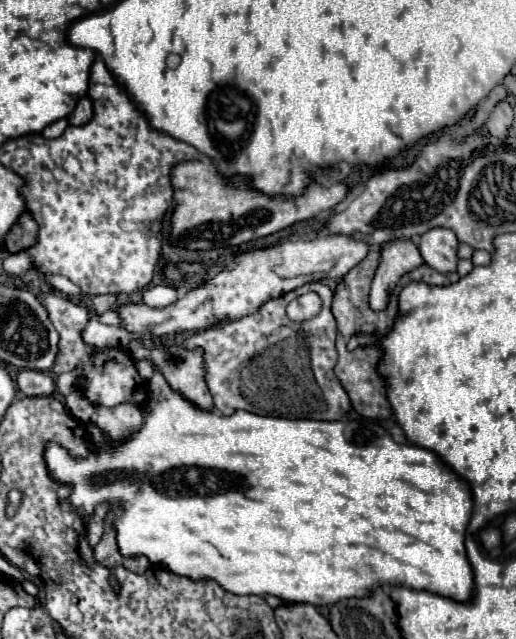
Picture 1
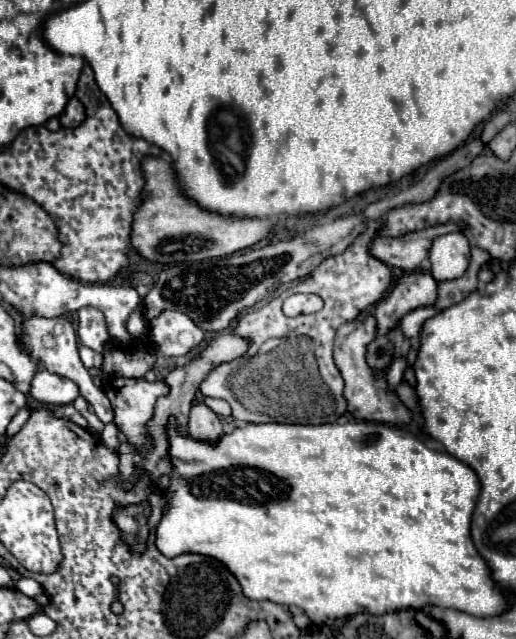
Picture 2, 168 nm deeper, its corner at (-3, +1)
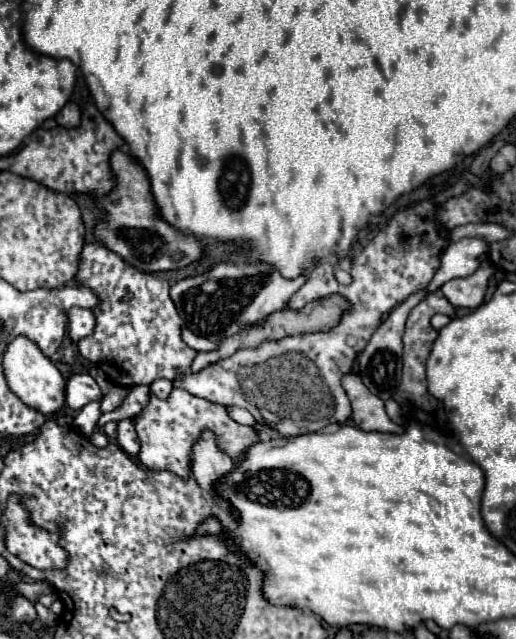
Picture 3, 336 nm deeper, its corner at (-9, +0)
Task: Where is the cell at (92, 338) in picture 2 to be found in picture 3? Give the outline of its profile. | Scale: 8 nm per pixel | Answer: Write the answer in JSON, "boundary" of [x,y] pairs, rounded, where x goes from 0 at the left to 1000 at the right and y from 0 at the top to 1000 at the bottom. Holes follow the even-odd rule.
{"boundary":[[[138,482],[138,485],[130,485],[130,510],[134,510],[138,532],[149,535],[180,520],[184,495],[169,482]]]}

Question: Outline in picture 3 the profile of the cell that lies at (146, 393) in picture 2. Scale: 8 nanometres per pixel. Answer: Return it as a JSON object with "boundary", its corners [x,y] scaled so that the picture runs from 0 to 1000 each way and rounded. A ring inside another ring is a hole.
{"boundary":[[[339,607],[328,626],[308,626],[304,620],[293,620],[277,645],[258,654],[258,664],[269,679],[269,692],[273,692],[273,707],[269,707],[273,726],[289,736],[335,739],[347,748],[362,748],[370,742],[370,701],[390,685],[393,673],[409,673],[417,685],[424,685],[424,704],[448,714],[455,726],[471,723],[479,704],[494,692],[502,692],[498,673],[486,667],[459,664],[444,651],[436,635],[378,623],[351,607]]]}

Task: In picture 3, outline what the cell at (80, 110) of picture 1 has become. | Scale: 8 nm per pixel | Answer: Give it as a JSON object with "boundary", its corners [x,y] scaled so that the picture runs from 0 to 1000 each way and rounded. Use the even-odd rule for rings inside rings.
{"boundary":[[[130,160],[130,166],[122,166],[122,172],[114,172],[114,178],[107,182],[107,191],[122,200],[145,200],[153,197],[153,166],[145,160]]]}

